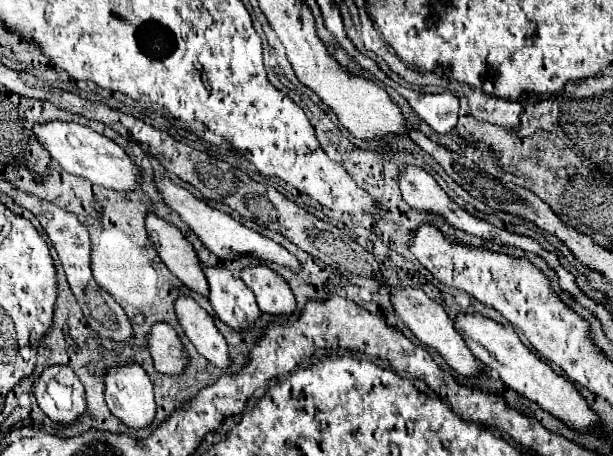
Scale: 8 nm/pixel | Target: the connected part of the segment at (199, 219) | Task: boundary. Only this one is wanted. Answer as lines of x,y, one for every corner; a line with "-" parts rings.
154,178
154,184
156,184
156,190
162,194
162,200
166,202
166,206
170,206
186,224
188,228
200,238
200,242
210,250
214,252
218,258
238,258
238,256
256,256
256,258
262,258
262,260
270,260
270,262
276,262
280,266
286,266
290,270
298,270
298,260
286,250
282,248
280,244
276,244
274,240
246,228
244,224
240,224
238,220
234,220
232,216
216,210
216,208
210,208
206,202
194,198
188,190
172,184
168,178

